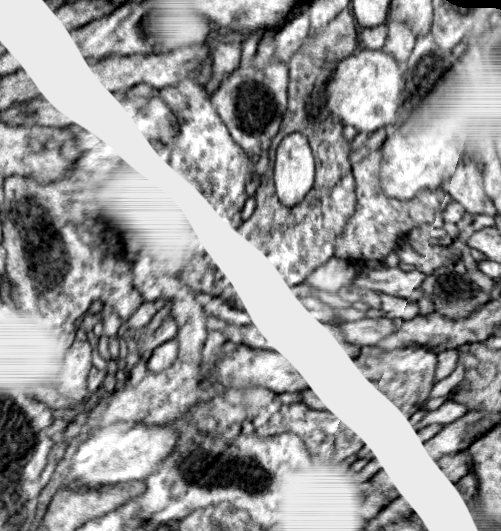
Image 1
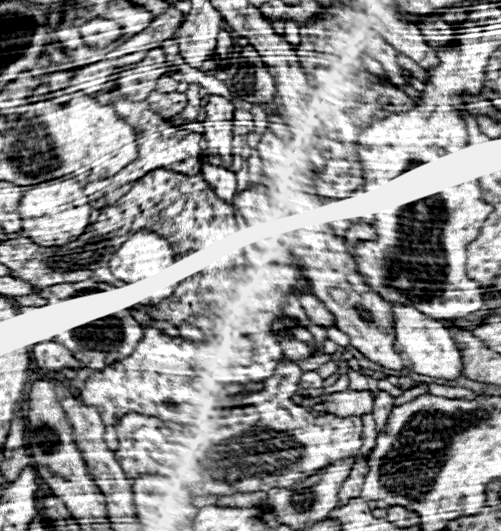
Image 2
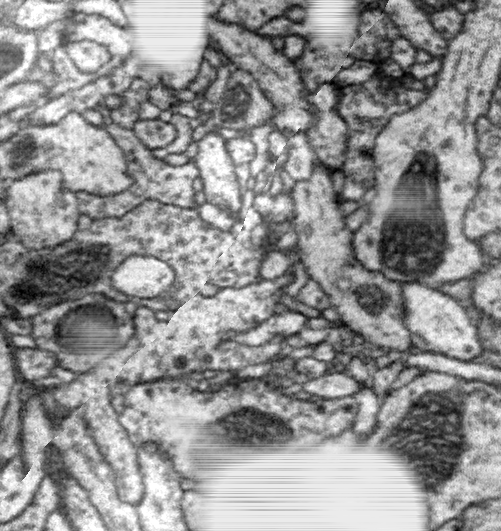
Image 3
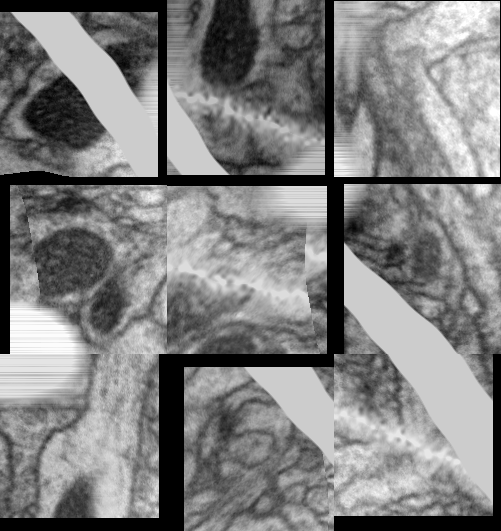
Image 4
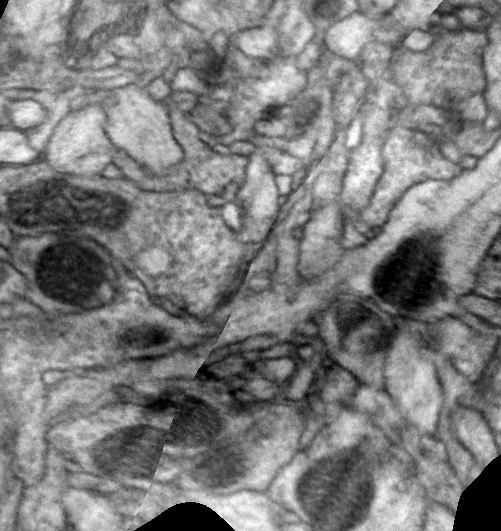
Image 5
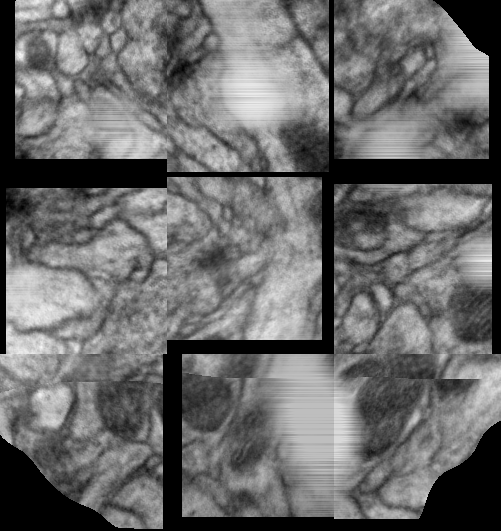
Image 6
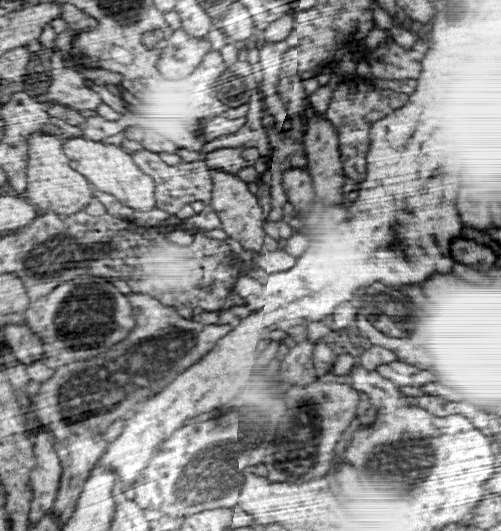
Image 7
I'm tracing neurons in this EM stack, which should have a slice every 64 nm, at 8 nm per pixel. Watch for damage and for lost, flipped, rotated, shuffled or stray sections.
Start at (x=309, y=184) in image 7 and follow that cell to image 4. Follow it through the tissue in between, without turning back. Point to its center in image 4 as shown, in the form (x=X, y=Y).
(x=469, y=351)

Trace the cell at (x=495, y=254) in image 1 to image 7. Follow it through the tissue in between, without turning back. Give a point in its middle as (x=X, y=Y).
(x=194, y=19)

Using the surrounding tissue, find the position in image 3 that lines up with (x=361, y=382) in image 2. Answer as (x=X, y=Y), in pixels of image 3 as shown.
(x=361, y=363)

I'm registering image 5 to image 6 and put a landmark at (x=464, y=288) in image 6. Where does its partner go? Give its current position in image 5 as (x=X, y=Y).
(x=341, y=466)

